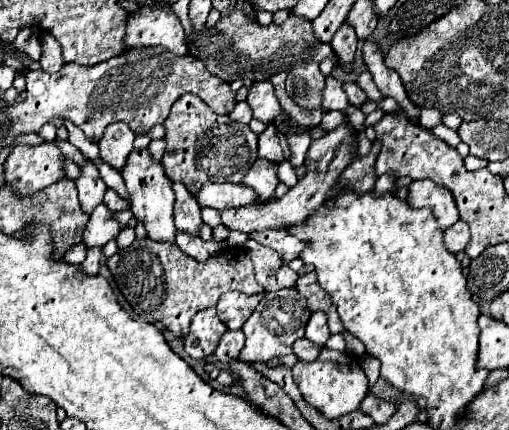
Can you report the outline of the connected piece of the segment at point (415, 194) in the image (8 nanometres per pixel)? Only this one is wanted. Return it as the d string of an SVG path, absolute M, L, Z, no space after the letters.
M415 180L409 186L407 202L411 208L429 208L441 230L459 220L453 194L447 188L433 184L433 180Z

